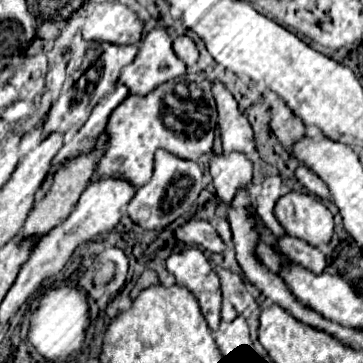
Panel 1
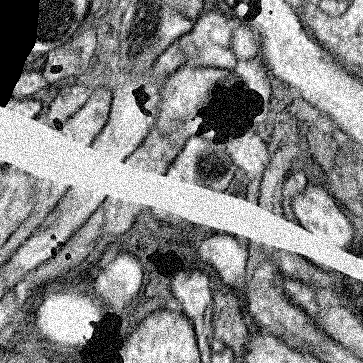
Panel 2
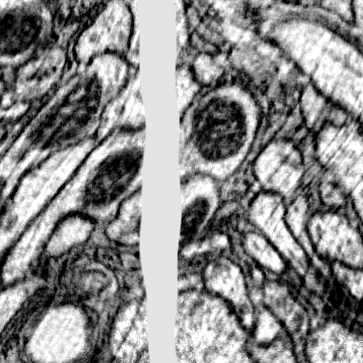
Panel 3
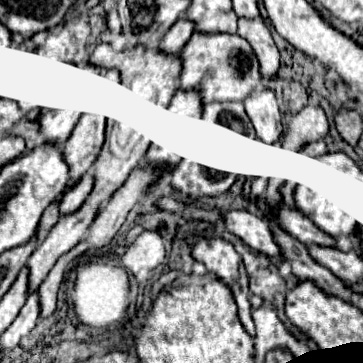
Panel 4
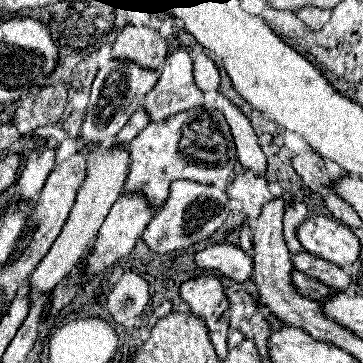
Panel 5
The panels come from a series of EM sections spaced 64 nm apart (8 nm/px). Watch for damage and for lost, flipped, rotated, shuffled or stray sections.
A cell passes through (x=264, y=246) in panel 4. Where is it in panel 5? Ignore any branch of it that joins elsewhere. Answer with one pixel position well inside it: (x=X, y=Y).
(x=227, y=258)

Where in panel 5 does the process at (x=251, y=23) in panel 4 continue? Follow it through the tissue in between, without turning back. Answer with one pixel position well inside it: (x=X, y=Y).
(x=253, y=158)

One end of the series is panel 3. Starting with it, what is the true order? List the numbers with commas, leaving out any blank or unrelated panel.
3, 1, 5, 2, 4

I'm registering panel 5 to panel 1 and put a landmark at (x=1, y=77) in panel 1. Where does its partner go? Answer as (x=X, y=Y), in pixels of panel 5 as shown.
(x=23, y=104)

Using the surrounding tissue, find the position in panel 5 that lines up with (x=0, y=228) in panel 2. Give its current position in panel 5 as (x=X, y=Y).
(x=23, y=237)

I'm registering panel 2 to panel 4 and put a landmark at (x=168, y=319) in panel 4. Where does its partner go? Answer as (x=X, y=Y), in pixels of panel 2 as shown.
(x=140, y=353)

